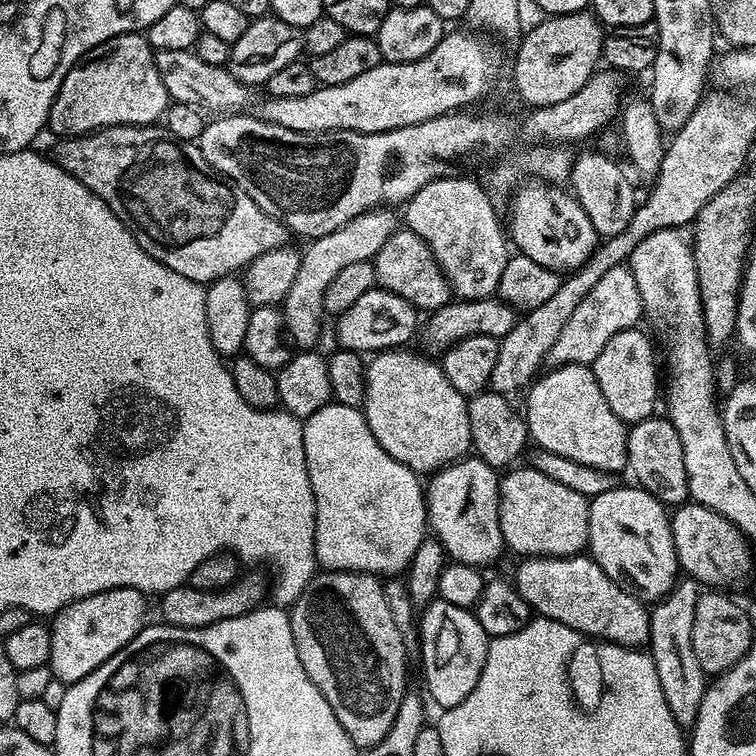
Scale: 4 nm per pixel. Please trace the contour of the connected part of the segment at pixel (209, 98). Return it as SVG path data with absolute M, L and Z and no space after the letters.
M162 50L156 52L156 65L162 74L162 82L168 91L169 101L177 104L192 104L195 108L212 114L230 114L244 110L251 98L253 89L242 83L227 67L210 66L202 62L195 50Z

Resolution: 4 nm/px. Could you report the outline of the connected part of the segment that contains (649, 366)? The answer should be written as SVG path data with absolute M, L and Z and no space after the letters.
M635 327L614 334L614 338L602 346L602 354L598 354L590 366L594 378L598 378L598 390L602 390L602 398L606 398L610 410L614 410L614 414L618 414L618 418L628 426L647 420L657 411L656 352L652 349L651 338L640 331L639 327Z

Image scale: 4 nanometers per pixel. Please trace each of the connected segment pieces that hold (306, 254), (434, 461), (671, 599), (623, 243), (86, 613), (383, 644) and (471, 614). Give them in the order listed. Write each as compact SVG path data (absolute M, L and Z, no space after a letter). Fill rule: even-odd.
M388 206L372 208L358 218L346 222L346 226L325 236L315 237L309 243L312 245L306 250L303 249L298 275L294 278L294 283L290 285L290 294L286 294L286 298L282 301L284 330L287 339L297 349L312 350L317 347L316 343L319 342L320 335L324 332L324 320L326 321L324 295L330 282L334 282L338 270L350 266L350 262L372 260L378 254L378 250L386 246L386 240L395 234L398 227L397 213L395 216L392 212L395 211Z
M393 348L375 353L367 361L364 374L366 394L362 411L374 438L378 438L378 446L382 446L382 450L386 450L390 458L402 462L417 474L432 474L469 455L472 439L468 421L468 400L458 394L454 386L450 386L443 367L437 361L435 364L432 360L423 360L418 353L408 351L404 348Z
M691 578L677 579L672 589L651 605L648 614L650 634L647 647L658 670L662 698L666 698L666 706L670 706L674 722L682 730L690 730L696 725L698 710L710 683L702 666L698 666L698 657L694 654L694 606L698 606L701 591L700 581Z
M628 226L619 234L607 237L601 241L591 258L580 269L569 273L560 283L557 293L540 306L531 309L525 316L521 317L512 330L499 339L498 360L494 364L494 371L491 374L491 389L495 392L513 394L512 392L527 387L531 380L539 373L538 368L545 363L548 352L562 332L566 322L570 320L570 315L574 309L586 298L598 284L599 279L606 274L607 270L621 267L628 259L631 259L636 242L636 236ZM538 370L538 371L537 371Z
M111 588L67 604L62 611L55 613L50 624L52 633L47 663L53 677L66 685L73 684L98 670L106 658L118 654L118 650L129 644L146 626L144 611L148 604L144 600L147 600L145 593L133 588Z
M321 571L312 577L306 590L302 590L296 603L291 605L290 619L302 670L306 670L310 682L318 686L322 698L330 702L330 710L334 710L334 718L338 718L342 730L346 730L360 750L382 742L382 738L386 738L386 730L390 730L394 722L394 714L398 714L398 706L406 691L404 643L398 626L394 626L383 583L371 572Z
M435 599L418 616L420 651L418 659L424 663L424 684L443 710L458 706L478 686L482 666L486 666L486 654L490 638L482 626L478 626L475 611L459 608L442 599Z

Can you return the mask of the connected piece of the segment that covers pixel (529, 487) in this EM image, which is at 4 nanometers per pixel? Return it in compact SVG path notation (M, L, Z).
M531 466L513 467L500 476L500 529L504 543L524 558L559 558L585 551L590 526L589 497L577 494Z

